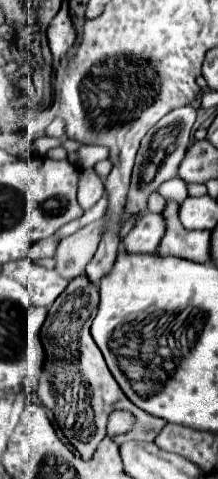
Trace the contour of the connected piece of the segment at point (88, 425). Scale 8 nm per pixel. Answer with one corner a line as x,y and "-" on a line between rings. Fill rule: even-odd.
86,275
74,277
66,291
54,301
54,305
48,311
48,317
42,325
40,339
46,351
46,369
40,377
40,389
38,399
44,407
52,409
54,419
66,439
76,447
76,451
82,455
82,459
90,459
98,443
108,435
106,425
112,411
124,409
130,411
136,417
134,433
120,435
122,439
140,439
140,441
152,441
158,431
166,425
166,421
148,415
146,411
134,407
126,395
122,395
122,389
118,383
114,383
112,373
106,367
106,361
94,343
90,335
90,323
98,309
98,287
90,283

